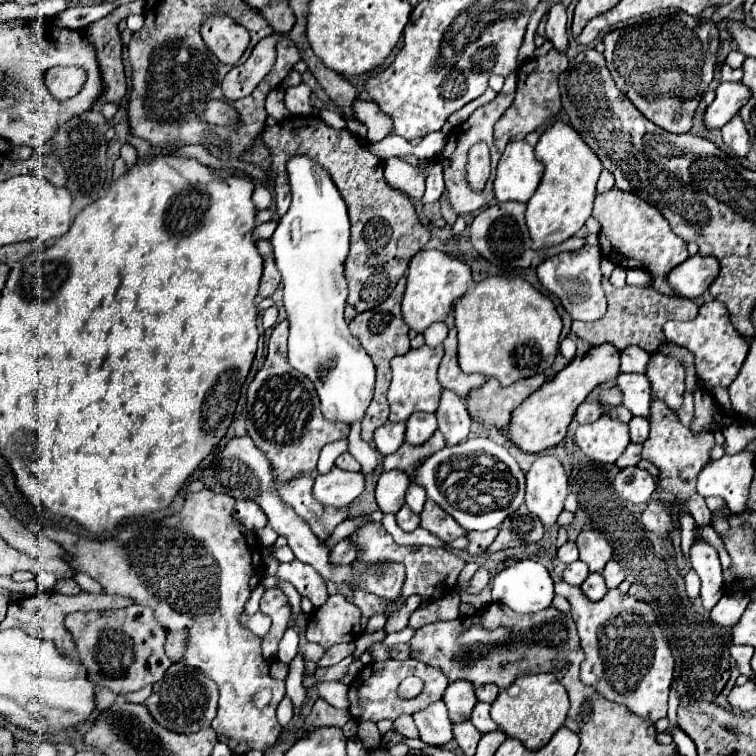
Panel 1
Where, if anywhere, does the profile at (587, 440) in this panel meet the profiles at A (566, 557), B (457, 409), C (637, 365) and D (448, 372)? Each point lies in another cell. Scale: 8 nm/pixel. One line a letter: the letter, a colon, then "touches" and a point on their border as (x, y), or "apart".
A: apart
B: apart
C: apart
D: apart

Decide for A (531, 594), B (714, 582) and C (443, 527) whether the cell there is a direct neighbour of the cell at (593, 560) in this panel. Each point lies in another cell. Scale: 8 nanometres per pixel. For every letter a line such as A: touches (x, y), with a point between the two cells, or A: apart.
A: apart
B: apart
C: apart

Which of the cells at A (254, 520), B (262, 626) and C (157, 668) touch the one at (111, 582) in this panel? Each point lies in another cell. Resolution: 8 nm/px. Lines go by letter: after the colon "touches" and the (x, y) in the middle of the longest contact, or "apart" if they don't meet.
A: touches (239, 519)
B: touches (248, 628)
C: touches (153, 614)

